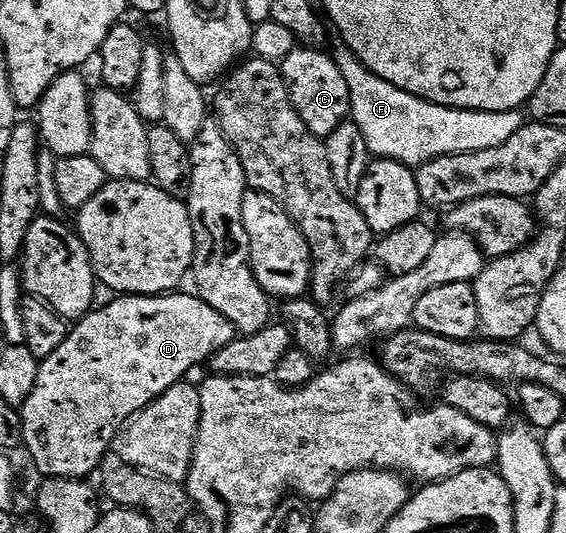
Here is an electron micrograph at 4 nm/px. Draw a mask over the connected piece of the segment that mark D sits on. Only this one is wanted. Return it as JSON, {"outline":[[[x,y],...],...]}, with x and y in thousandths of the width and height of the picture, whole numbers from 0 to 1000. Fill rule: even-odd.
{"outline":[[[295,550],[292,553],[208,553],[196,565],[189,576],[175,574],[171,580],[161,582],[157,591],[150,591],[147,598],[136,600],[125,612],[124,630],[113,640],[113,647],[106,647],[106,655],[99,655],[99,662],[92,662],[92,670],[72,675],[67,705],[64,707],[64,730],[57,730],[57,745],[49,745],[49,752],[35,765],[39,780],[39,827],[42,846],[53,852],[53,861],[60,867],[64,882],[74,889],[74,895],[90,899],[152,899],[159,889],[171,886],[180,874],[182,857],[196,844],[201,822],[208,818],[208,811],[237,784],[246,779],[253,767],[269,752],[276,752],[295,734],[323,717],[330,709],[329,704],[341,689],[362,683],[389,655],[396,655],[396,647],[403,647],[413,634],[417,623],[412,610],[403,604],[398,595],[382,580],[375,580],[375,572],[367,572],[359,561],[350,559],[348,552],[322,553],[323,550]]]}

